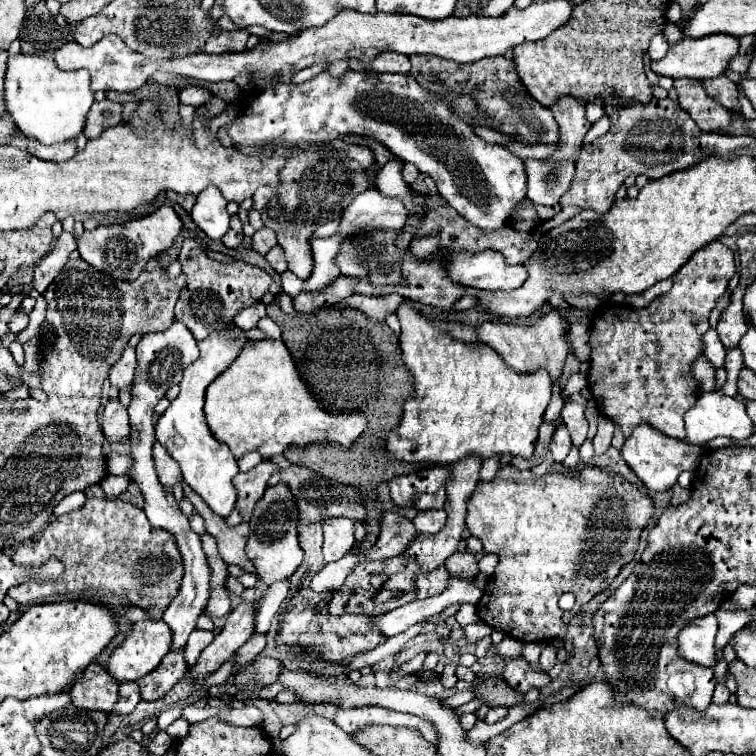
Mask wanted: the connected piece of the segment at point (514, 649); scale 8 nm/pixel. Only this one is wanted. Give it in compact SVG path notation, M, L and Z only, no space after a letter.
M505 636L505 640L501 644L493 644L492 648L496 650L497 654L501 654L501 656L521 656L523 642Z

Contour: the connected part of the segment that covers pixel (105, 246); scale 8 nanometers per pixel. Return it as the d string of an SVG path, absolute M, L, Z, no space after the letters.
M165 204L159 210L155 210L149 216L143 216L139 220L131 220L125 224L109 224L99 226L95 230L85 230L81 236L77 236L77 250L85 262L89 262L93 268L109 274L117 280L135 280L141 270L145 268L147 260L167 250L173 240L177 238L181 230L181 220L175 214L175 210Z

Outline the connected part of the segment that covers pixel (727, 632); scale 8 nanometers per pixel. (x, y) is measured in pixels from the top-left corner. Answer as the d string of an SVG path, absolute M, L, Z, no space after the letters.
M717 610L717 622L719 622L719 632L717 632L717 640L715 640L715 648L723 650L731 638L733 632L737 632L739 628L747 626L751 622L751 616L747 610L739 610L739 612L731 612L731 610Z

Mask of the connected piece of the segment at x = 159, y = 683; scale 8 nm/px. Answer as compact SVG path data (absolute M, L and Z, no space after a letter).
M169 652L161 660L157 670L137 680L141 688L141 700L153 702L153 700L163 698L173 688L173 684L177 684L183 678L185 672L187 672L187 664L183 660L183 652Z

